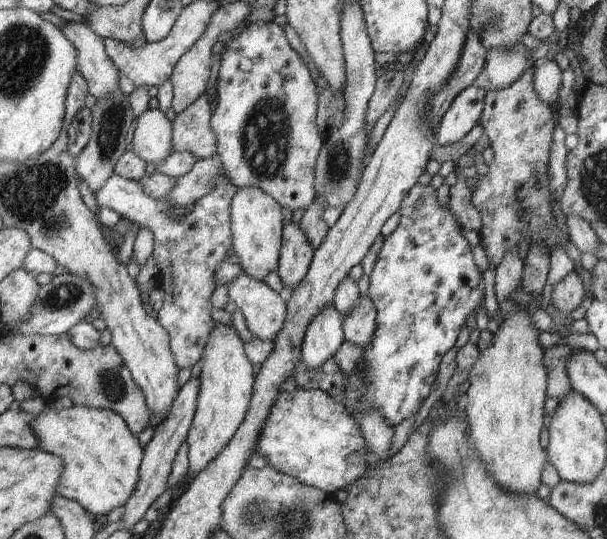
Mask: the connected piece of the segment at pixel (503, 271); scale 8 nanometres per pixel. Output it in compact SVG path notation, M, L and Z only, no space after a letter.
M517 248L508 251L495 269L495 294L498 302L501 302L522 284L524 265Z

